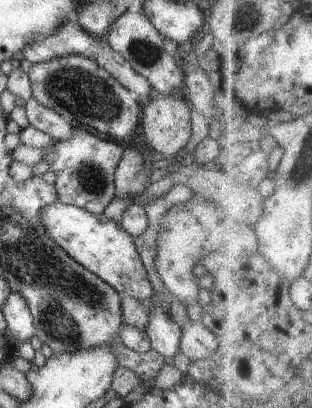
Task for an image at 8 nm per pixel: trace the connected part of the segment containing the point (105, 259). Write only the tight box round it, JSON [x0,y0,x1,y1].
[39,201,154,301]

